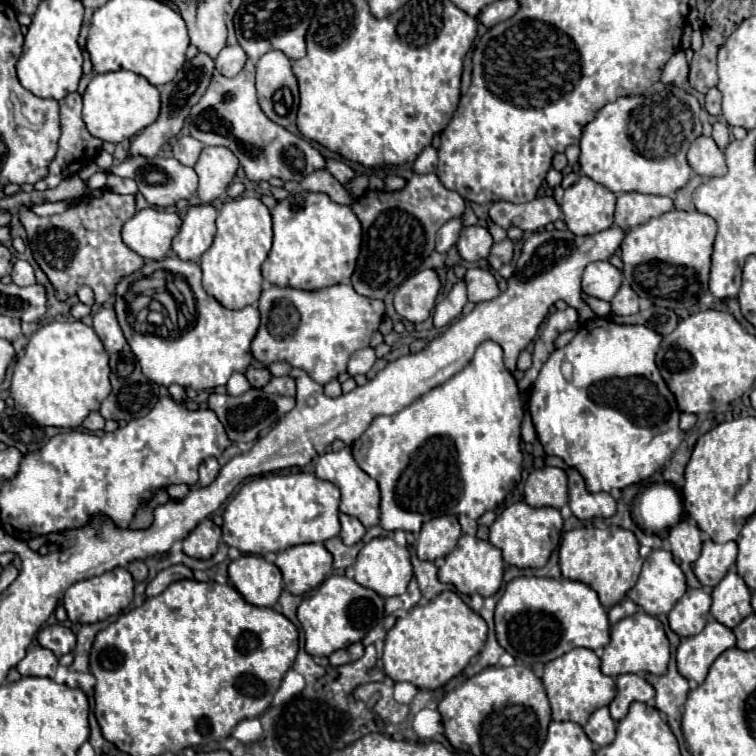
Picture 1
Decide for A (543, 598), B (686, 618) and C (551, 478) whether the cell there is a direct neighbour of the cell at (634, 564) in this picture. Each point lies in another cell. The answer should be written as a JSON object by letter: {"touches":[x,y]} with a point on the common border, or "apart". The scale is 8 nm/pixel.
{"A":{"touches":[589,587]},"B":"apart","C":"apart"}

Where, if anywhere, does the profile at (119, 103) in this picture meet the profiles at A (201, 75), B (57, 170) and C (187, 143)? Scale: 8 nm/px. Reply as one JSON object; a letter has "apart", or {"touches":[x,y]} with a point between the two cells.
{"A":{"touches":[152,121]},"B":{"touches":[85,124]},"C":"apart"}

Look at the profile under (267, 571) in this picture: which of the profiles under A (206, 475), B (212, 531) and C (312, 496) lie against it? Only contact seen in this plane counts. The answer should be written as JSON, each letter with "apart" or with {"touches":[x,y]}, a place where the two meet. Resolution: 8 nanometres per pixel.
{"A":"apart","B":"apart","C":{"touches":[254,554]}}

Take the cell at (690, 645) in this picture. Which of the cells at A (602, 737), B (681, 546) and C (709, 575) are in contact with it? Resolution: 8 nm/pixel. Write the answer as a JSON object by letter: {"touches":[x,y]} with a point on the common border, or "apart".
{"A":"apart","B":"apart","C":"apart"}

